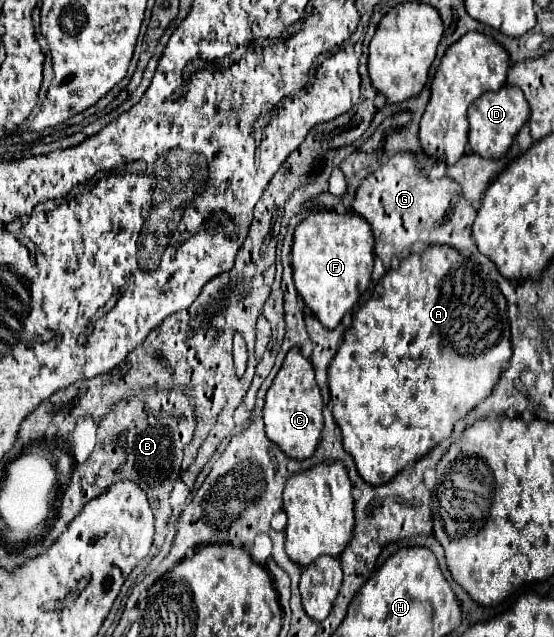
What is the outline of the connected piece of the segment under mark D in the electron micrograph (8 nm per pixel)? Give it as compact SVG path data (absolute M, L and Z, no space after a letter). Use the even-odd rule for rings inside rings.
M502 86L498 92L484 92L476 102L472 102L468 110L470 120L470 148L474 154L480 154L482 158L502 158L506 150L512 146L518 130L526 124L530 116L528 102L524 98L524 92L518 86Z

